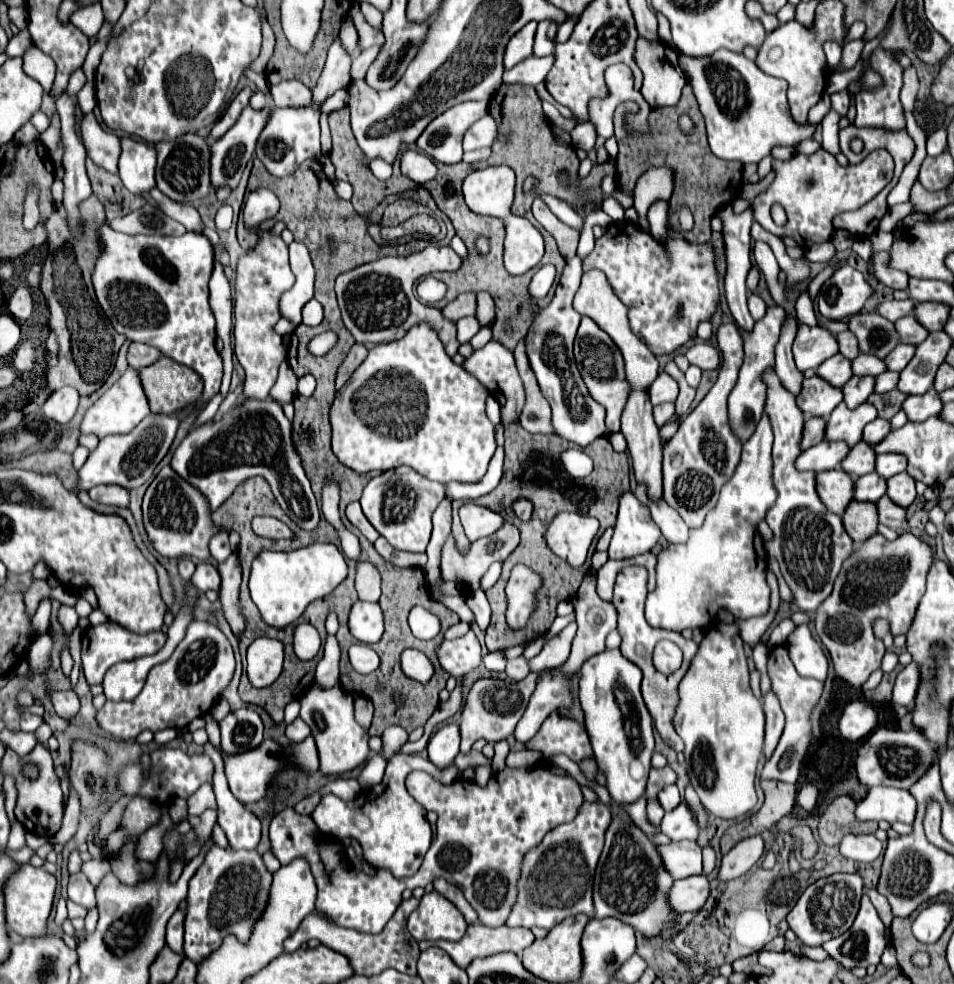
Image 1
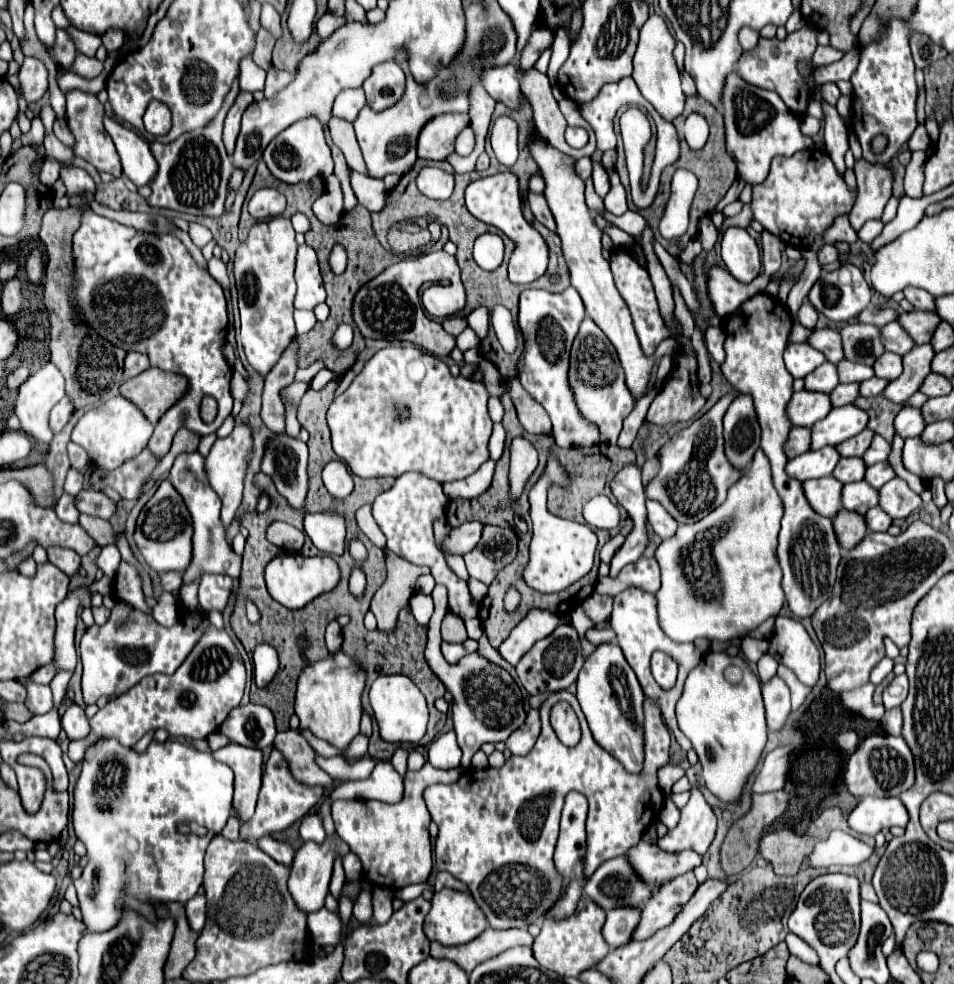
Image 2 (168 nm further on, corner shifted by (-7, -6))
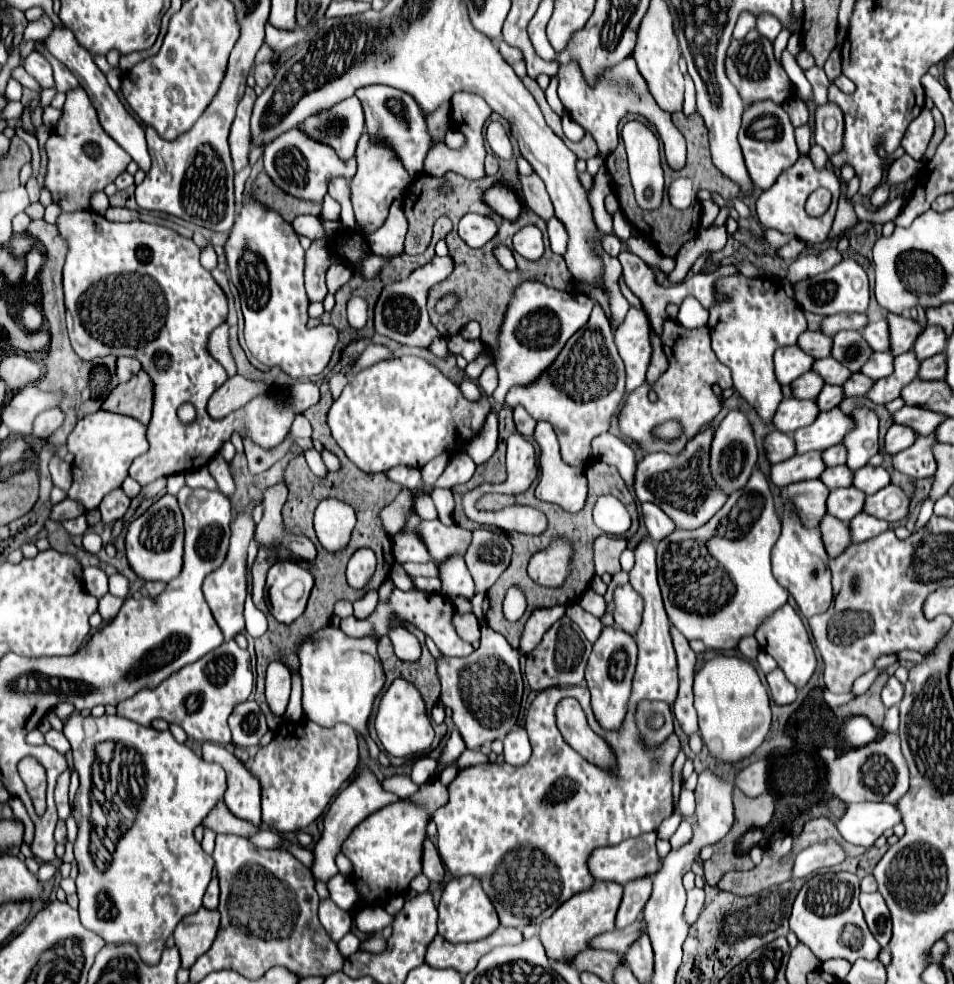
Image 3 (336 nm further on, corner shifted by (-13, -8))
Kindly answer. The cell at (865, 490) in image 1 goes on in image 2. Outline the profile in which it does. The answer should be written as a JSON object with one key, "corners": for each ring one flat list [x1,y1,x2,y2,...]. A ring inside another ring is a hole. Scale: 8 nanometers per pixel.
{"corners":[[867,481,847,483,847,485,843,485,841,503,843,503,843,509,865,515,871,507,879,505,879,491,873,485,869,485]]}

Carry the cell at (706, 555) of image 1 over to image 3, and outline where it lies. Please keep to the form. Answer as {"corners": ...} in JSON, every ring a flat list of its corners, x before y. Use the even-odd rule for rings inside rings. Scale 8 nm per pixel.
{"corners":[[755,469,749,483,731,493,723,509,711,521,695,531,673,531,657,545,657,575,663,593,665,611,669,621,679,629,685,639,699,639,707,649,725,651,737,647,741,637,753,635,759,623,775,609,783,607,789,599,785,587,777,583,771,571,771,551,781,535,781,523,775,511,775,501,769,491,767,477]]}

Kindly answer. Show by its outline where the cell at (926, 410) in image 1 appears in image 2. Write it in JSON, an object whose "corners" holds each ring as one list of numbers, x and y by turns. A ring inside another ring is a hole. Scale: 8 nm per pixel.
{"corners":[[903,407,895,417,895,431,903,439,917,437,923,433,923,429,925,429,925,419,917,407]]}

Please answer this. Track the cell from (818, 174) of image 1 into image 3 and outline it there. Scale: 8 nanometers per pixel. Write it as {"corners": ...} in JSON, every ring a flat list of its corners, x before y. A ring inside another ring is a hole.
{"corners":[[803,155,803,157,797,159,797,163,791,169,787,169,783,175,779,175,779,179,775,181,775,185,771,189,767,189,759,195,759,199,757,199,757,217,769,229,777,229,785,235,795,233,805,243,823,243,829,237,833,217,835,217,835,211,837,211,837,201,839,201,839,179,837,179,835,171,833,169,817,171,813,167,811,159],[819,187,829,189,831,195,833,195,833,201,831,201,831,207,827,209,825,215,809,217,805,213,805,201]]}

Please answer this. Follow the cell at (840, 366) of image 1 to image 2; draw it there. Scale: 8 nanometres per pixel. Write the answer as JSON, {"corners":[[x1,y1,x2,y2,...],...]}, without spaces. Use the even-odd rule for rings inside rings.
{"corners":[[829,361,805,377,805,389,807,391,831,393,837,385,839,385,839,371,837,371,837,365,829,363]]}

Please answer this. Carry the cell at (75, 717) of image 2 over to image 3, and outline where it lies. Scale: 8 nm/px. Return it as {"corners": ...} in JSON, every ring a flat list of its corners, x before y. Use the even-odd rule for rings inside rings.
{"corners":[[73,713,63,733,71,743,73,765,81,783,73,811,79,825,73,851,79,863,77,895,81,923,105,943,135,945,143,963,157,965,167,937,185,915,199,911,203,893,213,877,213,859,195,843,193,829,211,811,211,805,223,799,223,789,227,789,225,773,219,765,203,761,187,745,177,743,169,731,143,727,119,715,103,715,97,719],[101,741,113,741,135,749,143,757,145,767,145,789,135,823,119,839,113,861,105,871,95,867,89,853,91,767,95,761,95,745]]}

